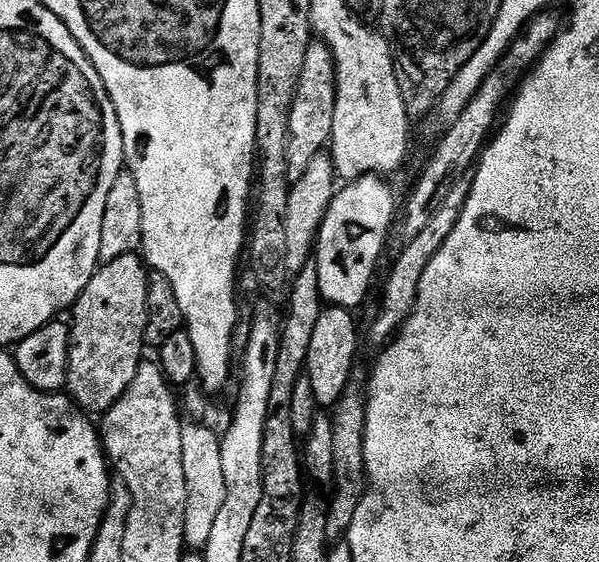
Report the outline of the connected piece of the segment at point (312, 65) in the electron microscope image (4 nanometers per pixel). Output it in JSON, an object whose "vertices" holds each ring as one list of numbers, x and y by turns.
{"vertices":[[311,42,308,54,304,54,304,68,300,70,300,82,292,102,288,118,288,178,291,182,304,178,312,158,323,155,332,134,332,114,336,112,336,78,334,77,334,56,330,47,321,42]]}

